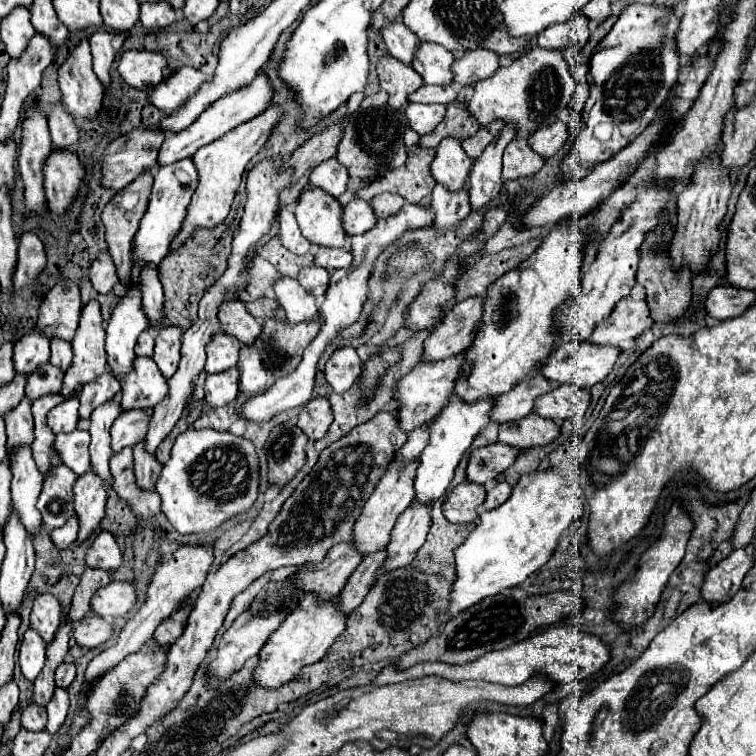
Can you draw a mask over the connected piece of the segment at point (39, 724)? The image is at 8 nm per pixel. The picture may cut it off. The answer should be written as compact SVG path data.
M34 702L22 710L22 726L28 730L46 728L46 706L36 706Z

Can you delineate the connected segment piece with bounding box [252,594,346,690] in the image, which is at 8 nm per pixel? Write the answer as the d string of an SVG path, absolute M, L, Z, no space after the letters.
M306 594L300 606L284 618L284 622L276 632L270 634L268 642L258 654L260 664L252 670L252 680L268 690L276 690L292 682L304 666L314 664L326 656L328 648L336 642L336 638L344 632L344 628L346 628L346 616L336 610L334 600L318 606L316 598L312 598L312 594Z

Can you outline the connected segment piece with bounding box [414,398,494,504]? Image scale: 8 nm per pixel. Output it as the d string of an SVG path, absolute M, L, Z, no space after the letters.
M452 400L450 406L446 406L436 422L430 426L430 444L422 452L422 464L416 468L416 478L414 478L414 502L418 504L432 504L440 496L446 494L446 488L450 480L454 478L454 468L458 466L460 458L472 444L474 436L480 434L482 428L490 424L490 410L494 408L492 400L480 400L476 404L466 404L462 400Z

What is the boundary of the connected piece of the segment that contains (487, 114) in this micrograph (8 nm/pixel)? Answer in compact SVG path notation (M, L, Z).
M536 46L528 48L510 66L498 68L490 78L480 80L474 88L474 96L468 100L468 110L480 126L488 126L494 118L500 118L502 122L514 122L518 134L526 136L540 126L554 124L560 110L568 106L572 94L574 80L562 52L540 50L540 46Z

